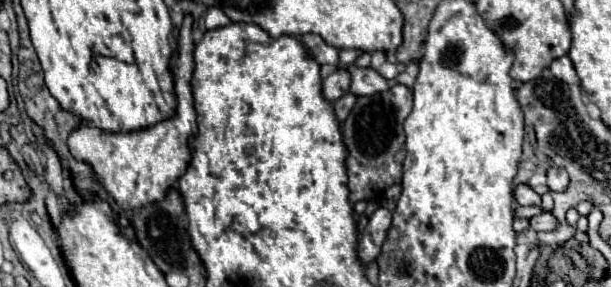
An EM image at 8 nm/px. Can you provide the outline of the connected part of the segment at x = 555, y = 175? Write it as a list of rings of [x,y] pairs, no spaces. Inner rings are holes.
[[[549,167],[547,169],[547,187],[551,191],[565,191],[569,185],[569,175],[563,167]]]

